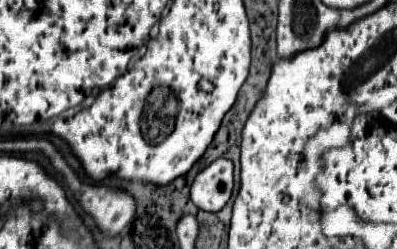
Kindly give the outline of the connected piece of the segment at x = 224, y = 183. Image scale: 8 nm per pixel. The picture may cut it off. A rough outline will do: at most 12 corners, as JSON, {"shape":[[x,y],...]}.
{"shape":[[217,159],[191,185],[191,201],[209,213],[233,195],[233,163]]}

